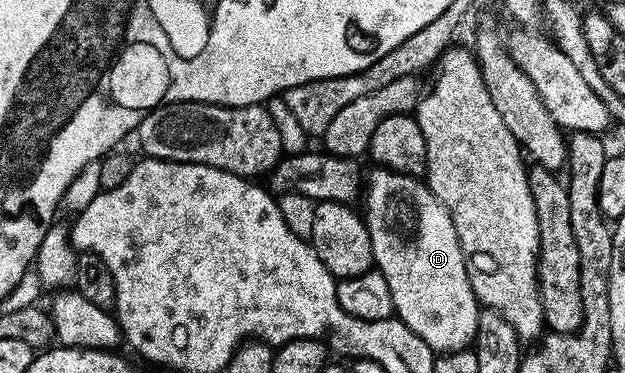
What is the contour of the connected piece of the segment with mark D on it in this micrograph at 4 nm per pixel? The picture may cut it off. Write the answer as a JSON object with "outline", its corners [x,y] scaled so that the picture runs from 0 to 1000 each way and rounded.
{"outline":[[[611,450],[595,453],[587,477],[587,574],[584,592],[590,611],[590,633],[597,643],[597,686],[606,732],[621,753],[627,783],[630,839],[680,922],[698,933],[747,933],[763,901],[763,869],[770,823],[757,783],[757,761],[750,761],[747,700],[738,665],[738,643],[731,633],[731,611],[725,601],[725,579],[699,536],[699,525],[682,485],[654,466],[637,466]]]}

